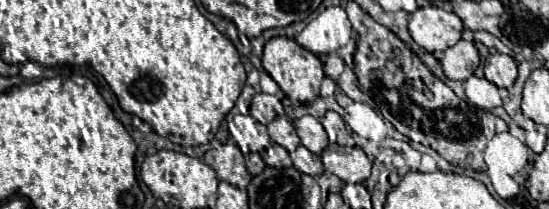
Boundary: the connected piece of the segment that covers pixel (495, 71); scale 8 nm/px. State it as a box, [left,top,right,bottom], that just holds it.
[484,52,518,88]

